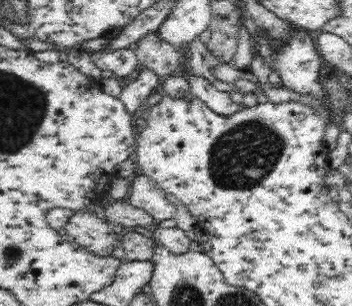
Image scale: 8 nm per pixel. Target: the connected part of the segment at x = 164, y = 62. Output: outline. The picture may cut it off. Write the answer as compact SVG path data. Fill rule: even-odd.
M156 33L141 38L134 52L140 65L143 64L161 78L181 73L184 66L183 53L176 50L172 43L158 39Z

